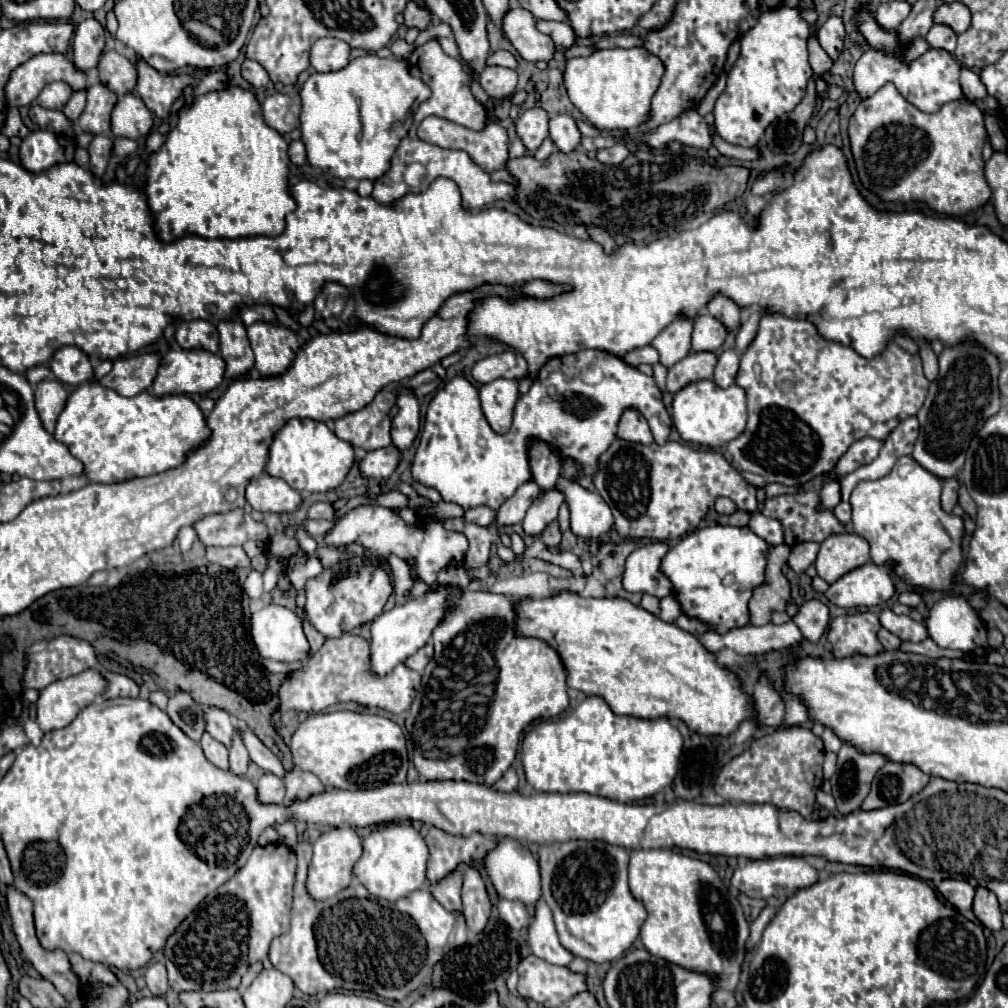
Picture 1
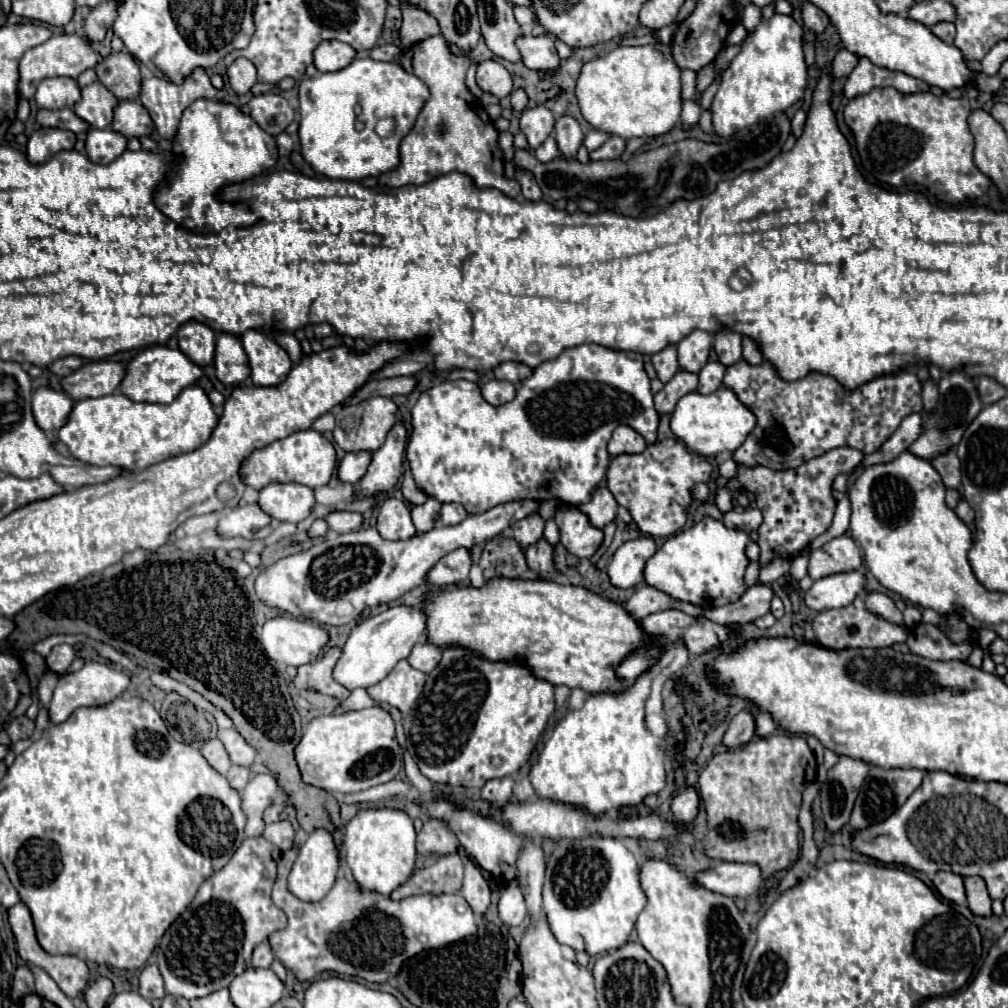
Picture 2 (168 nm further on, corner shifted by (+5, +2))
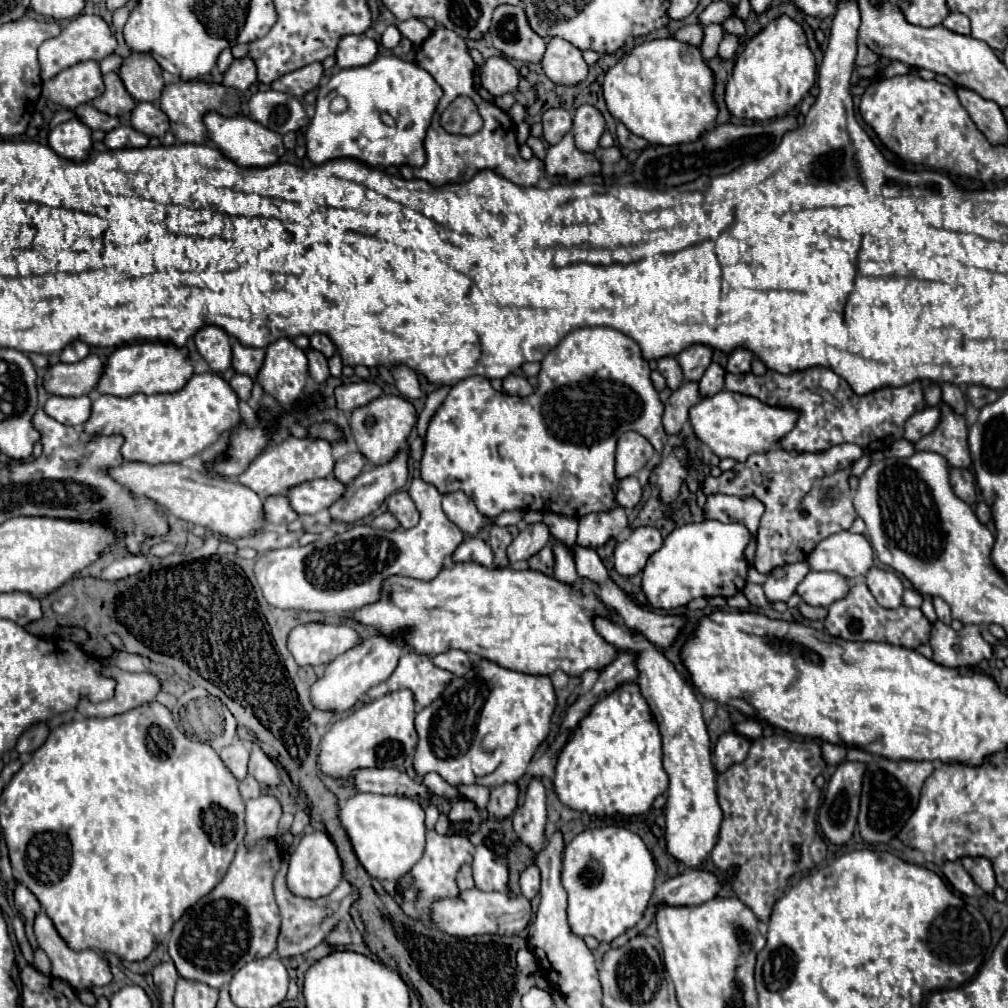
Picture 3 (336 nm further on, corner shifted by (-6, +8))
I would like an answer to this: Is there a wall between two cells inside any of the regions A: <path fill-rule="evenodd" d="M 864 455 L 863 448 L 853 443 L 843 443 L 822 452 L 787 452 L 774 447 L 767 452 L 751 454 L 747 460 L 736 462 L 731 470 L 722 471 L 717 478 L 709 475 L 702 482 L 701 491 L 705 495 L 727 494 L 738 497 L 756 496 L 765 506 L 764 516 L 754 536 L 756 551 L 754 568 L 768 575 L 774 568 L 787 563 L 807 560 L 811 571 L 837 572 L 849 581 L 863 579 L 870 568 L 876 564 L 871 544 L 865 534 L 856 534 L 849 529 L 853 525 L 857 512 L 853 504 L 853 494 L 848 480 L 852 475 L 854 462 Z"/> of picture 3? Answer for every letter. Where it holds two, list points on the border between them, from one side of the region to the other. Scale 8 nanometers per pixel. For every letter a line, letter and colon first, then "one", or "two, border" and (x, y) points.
A: two, border (848, 531), (846, 529), (837, 531), (825, 537), (806, 558)

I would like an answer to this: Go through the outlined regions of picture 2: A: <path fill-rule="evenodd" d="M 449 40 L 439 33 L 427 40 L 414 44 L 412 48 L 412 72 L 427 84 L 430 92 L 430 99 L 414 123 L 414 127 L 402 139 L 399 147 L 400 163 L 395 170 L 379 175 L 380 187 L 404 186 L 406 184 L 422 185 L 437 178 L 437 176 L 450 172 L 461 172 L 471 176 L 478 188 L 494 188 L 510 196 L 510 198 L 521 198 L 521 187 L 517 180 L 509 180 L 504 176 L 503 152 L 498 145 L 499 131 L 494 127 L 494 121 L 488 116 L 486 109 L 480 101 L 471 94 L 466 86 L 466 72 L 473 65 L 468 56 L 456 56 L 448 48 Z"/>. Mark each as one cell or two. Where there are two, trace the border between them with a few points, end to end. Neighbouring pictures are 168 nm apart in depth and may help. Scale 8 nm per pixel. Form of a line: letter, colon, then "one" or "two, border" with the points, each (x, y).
A: one

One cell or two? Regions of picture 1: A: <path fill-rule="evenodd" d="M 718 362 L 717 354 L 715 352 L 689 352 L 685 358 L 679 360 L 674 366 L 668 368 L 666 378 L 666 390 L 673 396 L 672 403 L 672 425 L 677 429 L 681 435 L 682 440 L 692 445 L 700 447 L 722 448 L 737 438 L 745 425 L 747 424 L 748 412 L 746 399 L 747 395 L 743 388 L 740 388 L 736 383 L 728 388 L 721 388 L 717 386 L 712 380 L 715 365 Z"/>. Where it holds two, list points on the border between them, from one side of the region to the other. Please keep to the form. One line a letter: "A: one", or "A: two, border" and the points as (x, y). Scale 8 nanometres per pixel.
A: two, border (711, 379), (697, 379), (693, 382), (685, 383), (674, 395)

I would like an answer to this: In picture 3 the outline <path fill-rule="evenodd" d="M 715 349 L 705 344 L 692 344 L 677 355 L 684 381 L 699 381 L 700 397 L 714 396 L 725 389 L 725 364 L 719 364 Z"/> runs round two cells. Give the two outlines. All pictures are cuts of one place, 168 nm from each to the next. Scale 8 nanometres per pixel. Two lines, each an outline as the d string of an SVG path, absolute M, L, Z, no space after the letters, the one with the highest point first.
M692 344L681 351L676 358L682 368L684 381L701 380L705 370L716 360L713 354L716 355L715 349L705 344Z
M718 360L712 361L701 380L698 380L700 397L714 396L725 389L725 375L728 372L725 364L723 362L719 364Z

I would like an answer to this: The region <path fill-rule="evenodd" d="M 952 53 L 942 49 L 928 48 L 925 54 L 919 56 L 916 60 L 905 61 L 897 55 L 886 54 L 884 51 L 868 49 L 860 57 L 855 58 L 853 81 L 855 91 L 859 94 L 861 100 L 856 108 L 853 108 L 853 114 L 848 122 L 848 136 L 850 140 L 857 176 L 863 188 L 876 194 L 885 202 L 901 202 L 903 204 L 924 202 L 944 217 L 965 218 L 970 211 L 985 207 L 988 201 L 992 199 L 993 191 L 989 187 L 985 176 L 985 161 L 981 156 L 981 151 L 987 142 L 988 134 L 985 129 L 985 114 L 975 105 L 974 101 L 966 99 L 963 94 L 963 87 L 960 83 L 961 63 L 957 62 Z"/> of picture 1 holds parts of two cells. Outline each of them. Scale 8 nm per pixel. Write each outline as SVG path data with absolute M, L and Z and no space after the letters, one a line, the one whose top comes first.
M928 48L925 54L916 60L905 61L897 55L884 51L868 49L860 57L855 58L853 81L859 97L866 99L877 93L886 84L893 84L899 94L913 104L921 112L935 113L947 102L966 99L960 83L961 63L952 53L942 49Z
M886 84L877 93L859 101L848 122L850 140L857 176L863 188L885 202L903 204L924 202L944 217L965 218L970 211L985 207L993 191L985 176L985 161L981 151L987 142L985 114L969 99L944 104L935 113L921 112L907 102L893 84Z

